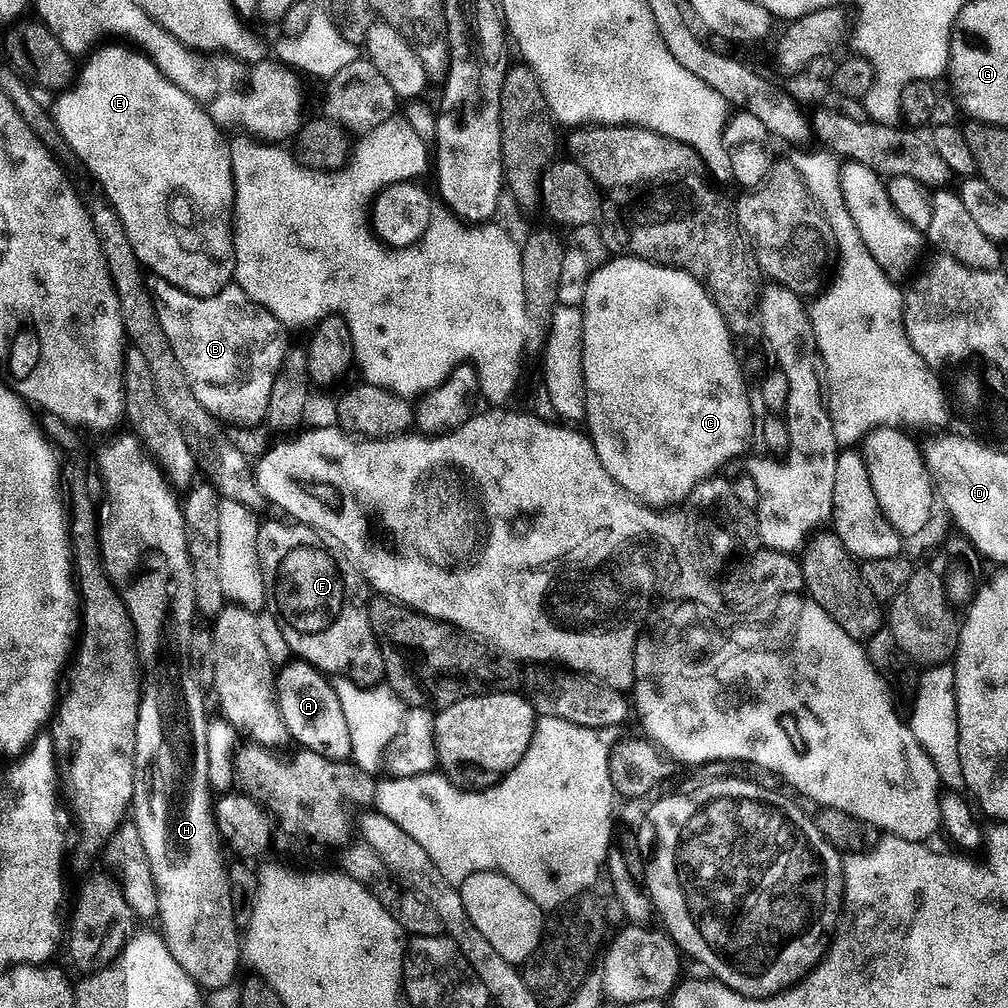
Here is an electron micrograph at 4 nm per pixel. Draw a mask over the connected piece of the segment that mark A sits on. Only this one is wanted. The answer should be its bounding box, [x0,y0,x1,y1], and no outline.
[275,658,351,761]

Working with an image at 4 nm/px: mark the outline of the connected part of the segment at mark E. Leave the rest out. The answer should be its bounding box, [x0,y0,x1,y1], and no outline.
[50,42,236,296]

